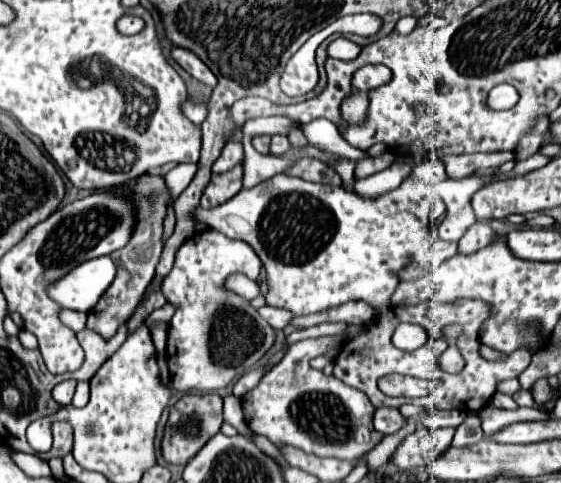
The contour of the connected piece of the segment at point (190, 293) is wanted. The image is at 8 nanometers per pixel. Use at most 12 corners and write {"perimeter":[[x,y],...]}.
{"perimeter":[[207,229],[163,281],[177,305],[173,389],[223,389],[271,349],[273,327],[225,277],[257,279],[245,241]]}

